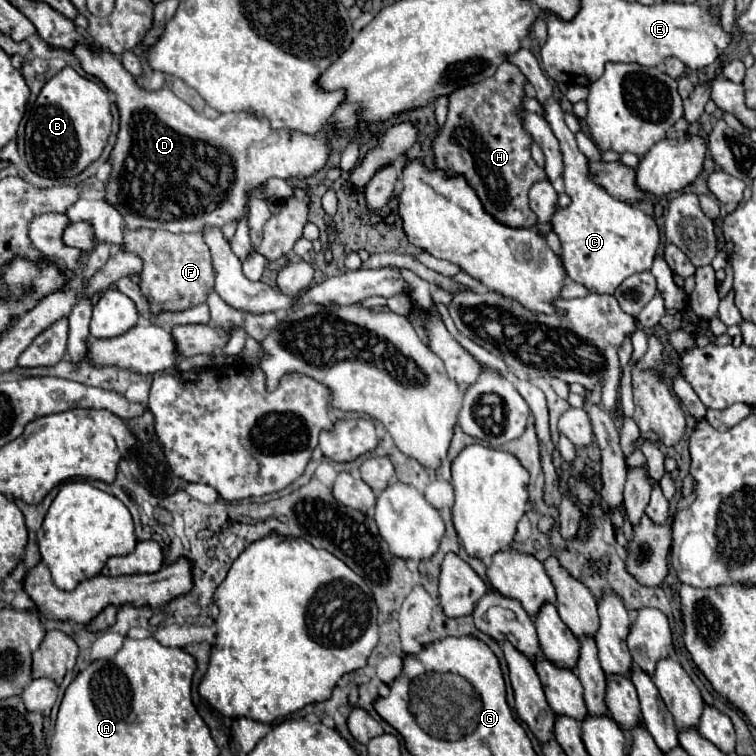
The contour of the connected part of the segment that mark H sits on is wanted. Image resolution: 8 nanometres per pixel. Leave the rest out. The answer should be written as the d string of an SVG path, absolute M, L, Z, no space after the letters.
M501 63L493 77L461 87L449 95L449 115L433 139L435 167L451 177L465 177L483 203L483 209L507 227L535 227L527 193L533 183L545 181L545 171L531 157L531 135L523 131L517 117L521 107L525 75L511 63Z

